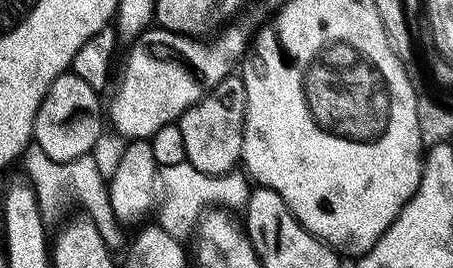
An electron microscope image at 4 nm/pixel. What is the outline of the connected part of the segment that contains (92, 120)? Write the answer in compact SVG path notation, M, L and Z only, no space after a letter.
M70 70L62 72L49 86L35 115L34 143L49 158L53 158L59 163L67 163L70 160L94 153L96 151L95 143L98 142L99 135L103 132L103 124L105 128L105 108L104 105L103 108L99 105L99 96L100 93L93 86L89 86L89 82L85 82L85 78L77 78L77 74Z

